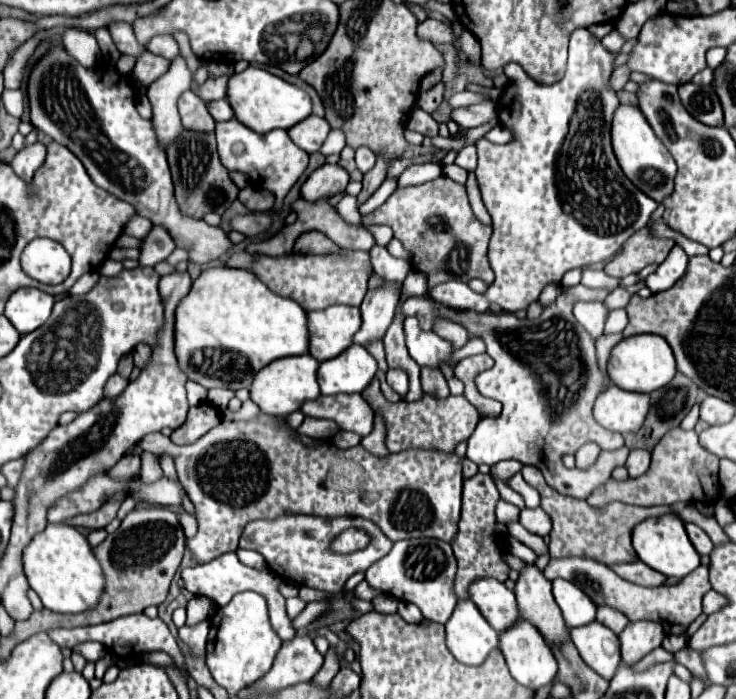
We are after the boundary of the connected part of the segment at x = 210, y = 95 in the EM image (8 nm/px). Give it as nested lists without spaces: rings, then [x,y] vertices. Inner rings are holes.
[[[218,76],[218,78],[208,78],[202,86],[198,86],[194,92],[196,96],[200,96],[204,102],[212,102],[212,100],[220,100],[226,96],[226,84],[228,84],[228,76]]]

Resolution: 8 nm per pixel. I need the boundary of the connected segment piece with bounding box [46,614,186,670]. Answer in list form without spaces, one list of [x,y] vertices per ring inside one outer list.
[[[130,614],[130,616],[124,616],[124,618],[116,618],[114,622],[104,622],[104,624],[98,624],[98,626],[84,626],[84,628],[60,628],[60,630],[48,630],[46,632],[50,636],[50,640],[54,640],[58,646],[64,646],[64,648],[74,648],[82,642],[88,642],[88,640],[94,640],[94,642],[100,642],[104,644],[108,650],[112,650],[116,656],[130,656],[130,654],[144,654],[144,652],[154,652],[154,650],[162,650],[166,652],[174,664],[178,668],[186,668],[184,664],[184,656],[182,652],[178,650],[178,644],[174,640],[174,636],[170,634],[168,626],[160,620],[160,618],[148,618],[146,614]]]

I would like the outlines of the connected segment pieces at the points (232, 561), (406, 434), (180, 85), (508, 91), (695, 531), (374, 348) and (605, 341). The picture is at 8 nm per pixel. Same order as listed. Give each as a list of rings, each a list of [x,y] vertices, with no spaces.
[[[226,552],[226,554],[214,558],[214,560],[206,562],[206,564],[198,564],[198,566],[184,568],[184,570],[180,572],[180,576],[182,576],[184,584],[188,584],[188,588],[192,588],[194,594],[196,594],[196,592],[198,592],[198,594],[202,592],[204,596],[212,598],[219,606],[228,604],[234,594],[248,590],[248,588],[250,588],[248,584],[258,584],[258,582],[262,582],[262,580],[266,580],[266,582],[270,582],[270,580],[280,580],[280,578],[274,576],[270,570],[256,570],[256,568],[250,568],[250,566],[242,564],[242,562],[238,560],[236,552]]]
[[[378,378],[368,384],[362,396],[372,406],[374,414],[380,414],[384,418],[388,452],[402,452],[406,448],[454,452],[458,443],[470,438],[478,424],[478,410],[464,396],[448,396],[446,400],[434,400],[432,396],[424,394],[424,398],[418,402],[388,402],[380,392]]]
[[[178,54],[170,62],[168,70],[148,86],[148,100],[152,106],[150,122],[154,128],[156,140],[164,150],[170,144],[174,144],[184,130],[176,110],[176,100],[182,92],[190,88],[190,82],[192,82],[192,72],[186,66],[184,56]]]
[[[578,28],[570,34],[568,70],[560,82],[552,86],[538,84],[524,72],[520,64],[508,62],[504,66],[504,74],[510,82],[504,86],[496,102],[496,110],[500,126],[512,130],[514,140],[498,146],[482,138],[476,144],[476,180],[482,202],[492,216],[488,258],[496,280],[486,290],[486,294],[472,292],[467,283],[448,280],[430,292],[438,304],[456,312],[486,312],[488,302],[498,304],[504,312],[526,310],[532,302],[538,300],[544,286],[560,284],[562,276],[572,268],[584,268],[610,260],[634,232],[648,224],[650,214],[658,204],[640,192],[620,172],[610,144],[610,120],[620,104],[616,92],[608,84],[614,70],[614,58],[616,54],[608,52],[596,36],[592,36],[586,28]]]
[[[686,524],[686,532],[688,532],[688,538],[690,538],[690,542],[694,544],[696,552],[700,552],[700,556],[712,552],[714,544],[710,542],[708,534],[706,534],[700,526],[696,526],[696,524]]]
[[[378,342],[378,344],[370,344],[370,348],[366,348],[366,350],[368,350],[368,352],[370,352],[374,358],[376,358],[378,368],[386,372],[388,364],[386,364],[386,358],[384,358],[384,344],[382,344],[382,342]]]
[[[604,334],[598,342],[596,342],[596,352],[598,352],[598,366],[600,370],[607,374],[608,356],[610,356],[610,350],[622,340],[622,334]]]

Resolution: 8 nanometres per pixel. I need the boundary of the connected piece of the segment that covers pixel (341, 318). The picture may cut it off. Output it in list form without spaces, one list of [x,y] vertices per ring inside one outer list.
[[[328,306],[324,310],[306,312],[308,318],[308,352],[318,362],[330,360],[344,352],[352,344],[352,336],[358,330],[360,310],[352,306]]]

